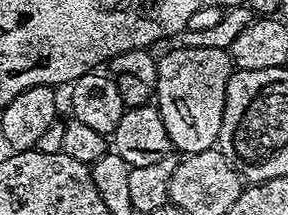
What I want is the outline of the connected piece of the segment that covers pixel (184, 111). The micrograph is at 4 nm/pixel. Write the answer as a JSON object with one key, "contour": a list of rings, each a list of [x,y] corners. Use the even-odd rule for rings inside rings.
{"contour":[[[174,45],[167,55],[159,54],[157,61],[156,106],[160,117],[164,117],[173,150],[182,151],[183,156],[211,150],[218,142],[226,86],[232,74],[229,50]]]}

